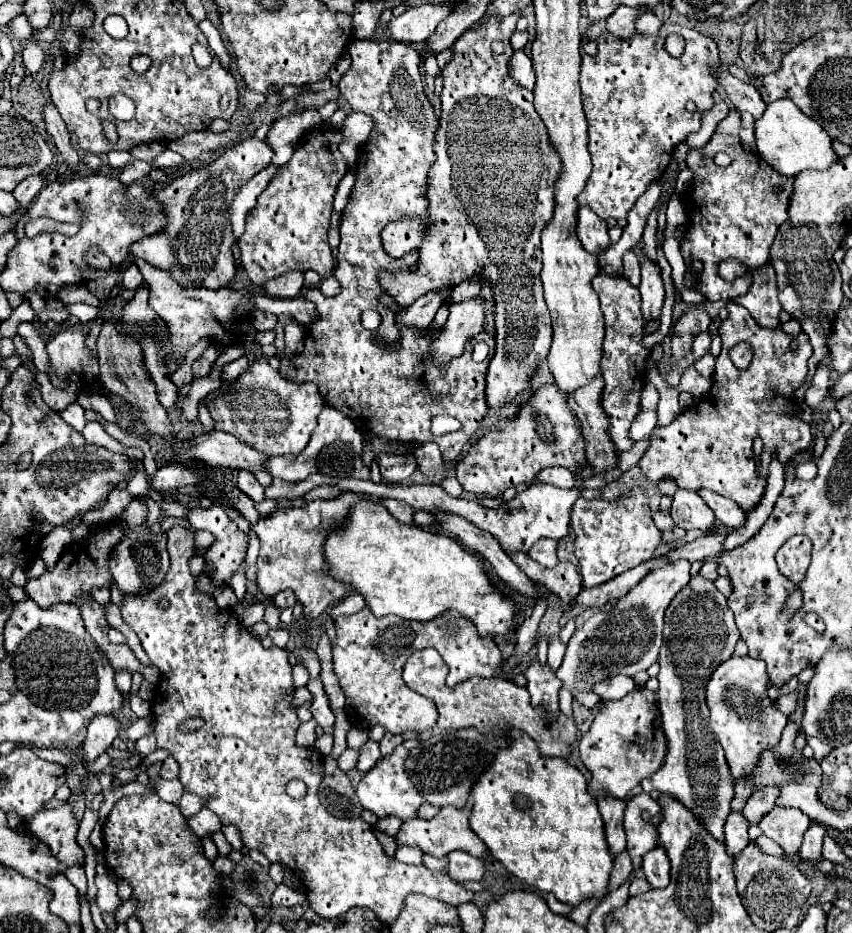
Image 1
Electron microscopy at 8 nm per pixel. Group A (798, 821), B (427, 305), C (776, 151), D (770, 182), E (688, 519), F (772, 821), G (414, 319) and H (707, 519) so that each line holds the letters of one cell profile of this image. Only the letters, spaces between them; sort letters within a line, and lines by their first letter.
A F
B G
C
D
E H

